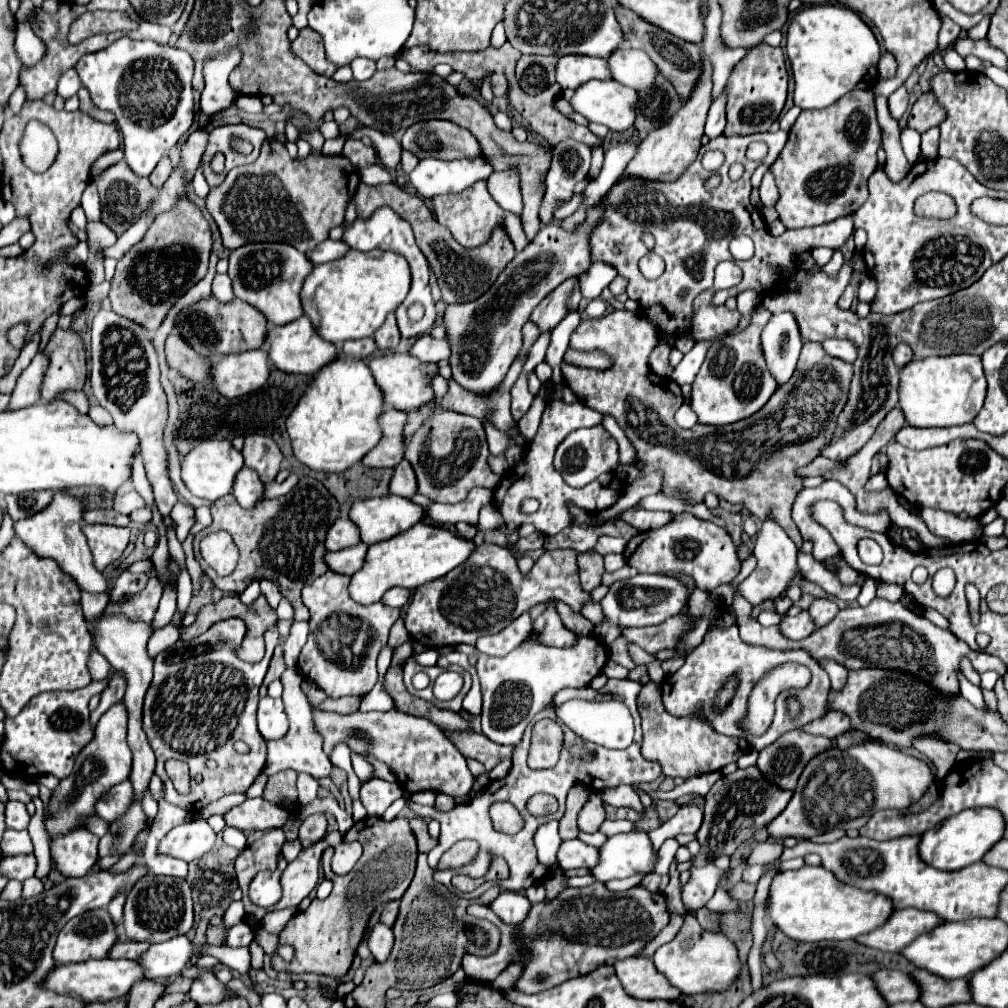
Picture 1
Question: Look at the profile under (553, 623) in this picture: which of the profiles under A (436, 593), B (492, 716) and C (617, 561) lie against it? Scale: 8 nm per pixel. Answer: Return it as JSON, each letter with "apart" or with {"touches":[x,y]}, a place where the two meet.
{"A":{"touches":[549,599]},"B":{"touches":[553,645]},"C":"apart"}

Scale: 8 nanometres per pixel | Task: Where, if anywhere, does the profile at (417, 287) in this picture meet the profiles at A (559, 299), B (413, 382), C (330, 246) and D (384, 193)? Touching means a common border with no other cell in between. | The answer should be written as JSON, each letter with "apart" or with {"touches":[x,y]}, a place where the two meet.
{"A":"apart","B":"apart","C":{"touches":[346,243]},"D":{"touches":[406,221]}}

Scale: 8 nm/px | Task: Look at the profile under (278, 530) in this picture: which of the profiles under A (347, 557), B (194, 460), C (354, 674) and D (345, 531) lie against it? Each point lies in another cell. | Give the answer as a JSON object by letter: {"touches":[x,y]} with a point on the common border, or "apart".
{"A":{"touches":[325,562]},"B":{"touches":[221,497]},"C":{"touches":[302,590]},"D":{"touches":[326,533]}}

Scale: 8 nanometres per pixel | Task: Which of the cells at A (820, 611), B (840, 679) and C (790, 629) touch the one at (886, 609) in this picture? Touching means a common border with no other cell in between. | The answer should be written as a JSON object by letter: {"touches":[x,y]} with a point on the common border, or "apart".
{"A":{"touches":[824,624]},"B":{"touches":[835,661]},"C":{"touches":[793,639]}}

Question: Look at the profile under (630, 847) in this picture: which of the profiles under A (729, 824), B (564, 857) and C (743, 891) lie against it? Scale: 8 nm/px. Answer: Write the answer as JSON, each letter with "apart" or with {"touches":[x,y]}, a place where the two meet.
{"A":"apart","B":{"touches":[598,860]},"C":"apart"}

